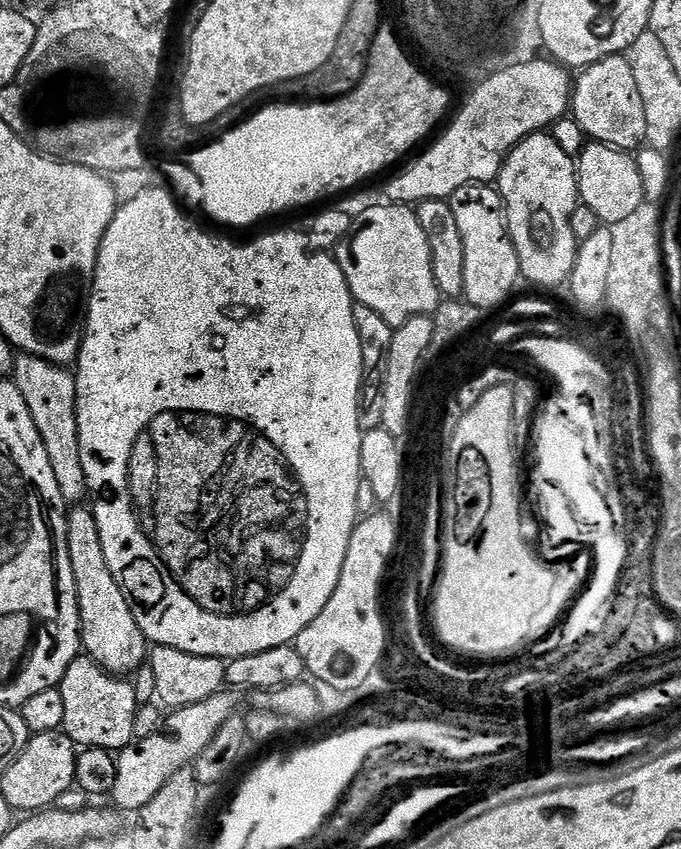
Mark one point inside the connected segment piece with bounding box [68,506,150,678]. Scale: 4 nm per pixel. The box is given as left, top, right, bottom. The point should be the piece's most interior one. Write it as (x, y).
(110, 634)

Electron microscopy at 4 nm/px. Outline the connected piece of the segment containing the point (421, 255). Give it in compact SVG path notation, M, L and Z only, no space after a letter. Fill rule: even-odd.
M379 202L354 220L350 239L335 249L336 261L352 292L353 301L370 306L394 330L415 316L435 313L442 301L432 269L432 251L411 207Z

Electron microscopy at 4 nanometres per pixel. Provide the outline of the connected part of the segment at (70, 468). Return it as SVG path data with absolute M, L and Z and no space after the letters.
M20 354L16 357L14 382L22 398L26 398L26 406L34 418L34 426L38 426L38 434L46 446L46 454L50 454L50 467L54 470L54 478L58 478L58 486L65 501L83 501L80 499L85 499L88 484L84 480L80 457L76 421L76 380L73 373L67 367L51 364L37 356Z

